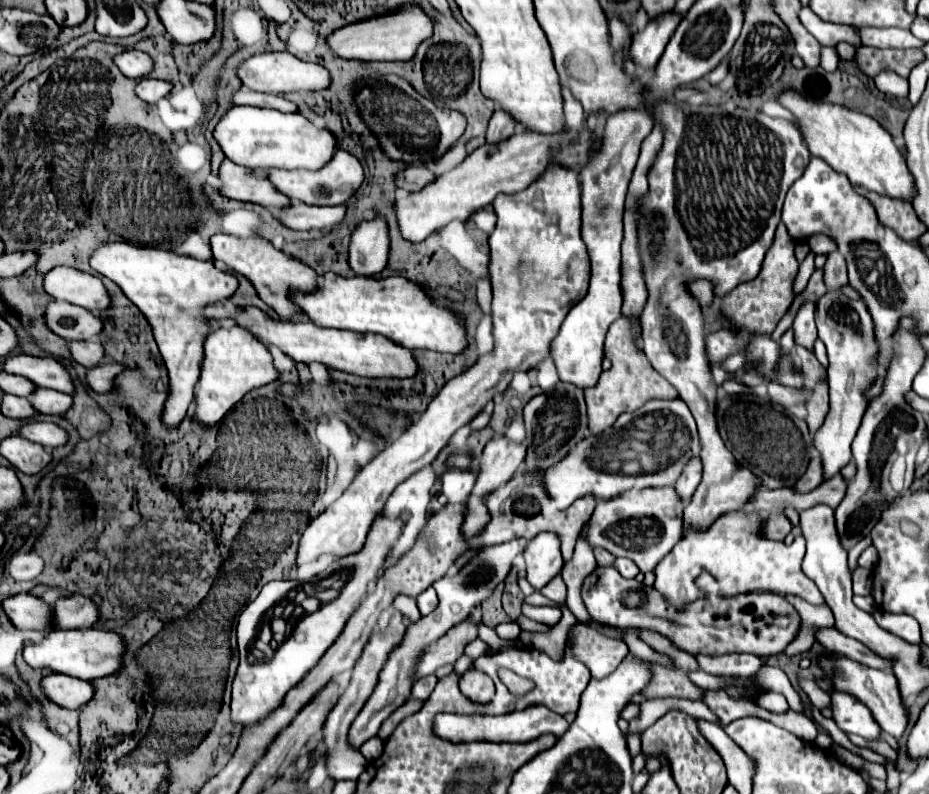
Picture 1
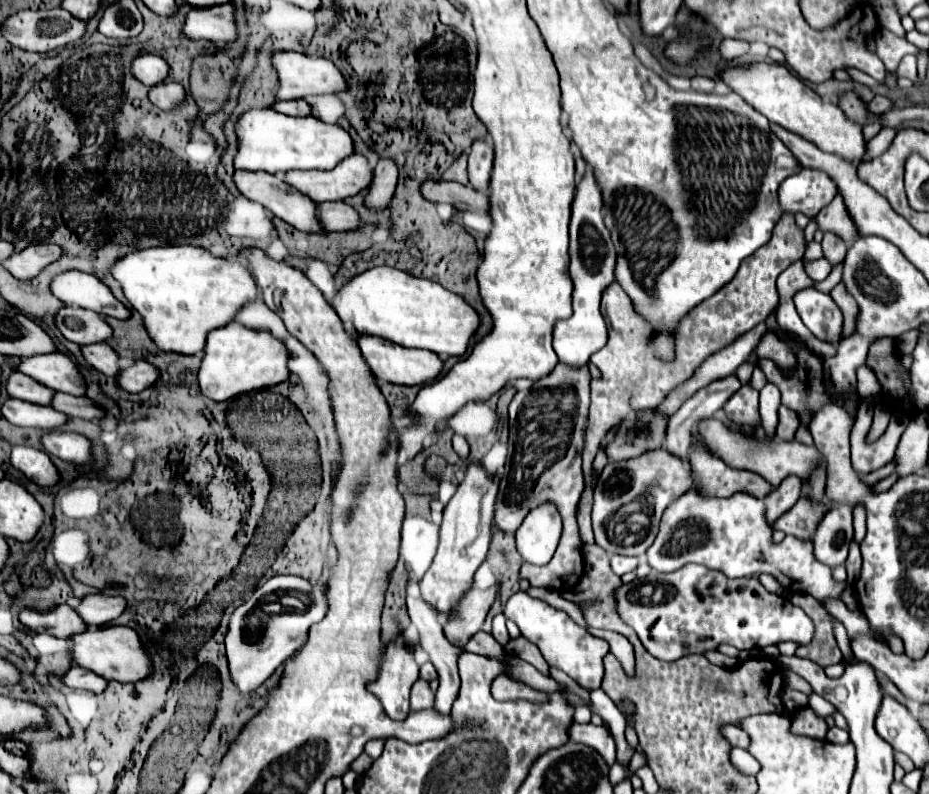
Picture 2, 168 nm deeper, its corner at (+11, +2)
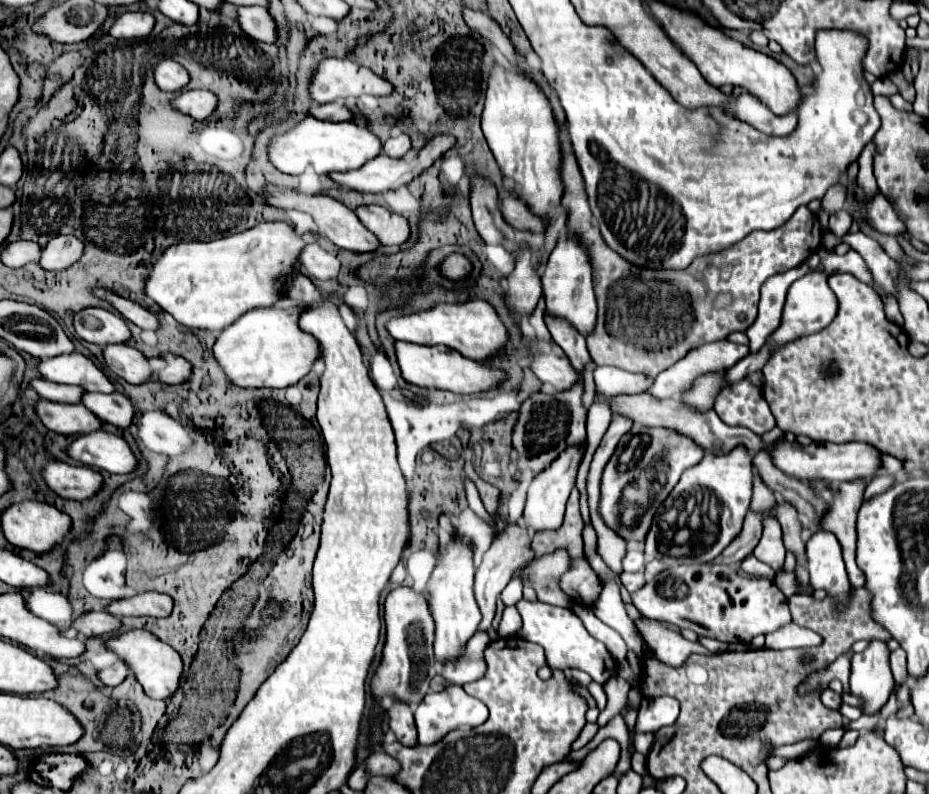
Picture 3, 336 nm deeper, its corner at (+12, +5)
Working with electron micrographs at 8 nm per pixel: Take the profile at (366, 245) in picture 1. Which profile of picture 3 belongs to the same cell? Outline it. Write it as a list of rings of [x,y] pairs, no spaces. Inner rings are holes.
[[[394,134],[384,144],[384,154],[390,158],[402,158],[410,150],[410,138],[406,134]]]

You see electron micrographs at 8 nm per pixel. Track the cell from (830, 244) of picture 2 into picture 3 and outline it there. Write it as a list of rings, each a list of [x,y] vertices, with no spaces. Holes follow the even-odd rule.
[[[846,210],[830,216],[830,232],[834,236],[838,236],[838,238],[842,238],[850,230],[850,224],[852,224],[852,218],[850,218],[850,214]]]

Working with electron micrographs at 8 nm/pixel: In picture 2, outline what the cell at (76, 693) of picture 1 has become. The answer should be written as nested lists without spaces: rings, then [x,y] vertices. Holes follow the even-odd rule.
[[[71,667],[65,677],[63,677],[65,685],[69,687],[81,687],[81,689],[89,689],[93,693],[103,693],[107,687],[107,679],[95,675],[93,671],[85,669],[85,667]]]

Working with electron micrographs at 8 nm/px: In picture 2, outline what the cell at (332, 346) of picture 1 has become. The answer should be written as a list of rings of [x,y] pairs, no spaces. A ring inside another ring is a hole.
[[[361,335],[361,337],[357,337],[357,343],[359,343],[361,353],[367,359],[373,375],[381,381],[389,381],[389,383],[397,383],[397,385],[423,385],[423,383],[435,381],[443,369],[443,363],[445,363],[433,351],[407,349],[407,347],[395,345],[391,341],[385,341],[381,337],[373,337],[373,335]]]

